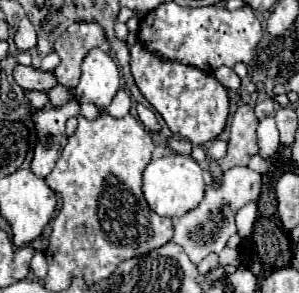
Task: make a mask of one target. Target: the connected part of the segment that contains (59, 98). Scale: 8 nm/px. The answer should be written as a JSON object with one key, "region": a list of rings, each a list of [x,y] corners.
{"region":[[[55,86],[51,92],[49,92],[49,98],[51,98],[51,102],[53,102],[53,106],[61,106],[61,104],[65,104],[65,102],[69,102],[69,100],[73,100],[73,90],[71,88],[65,88],[65,86]]]}

